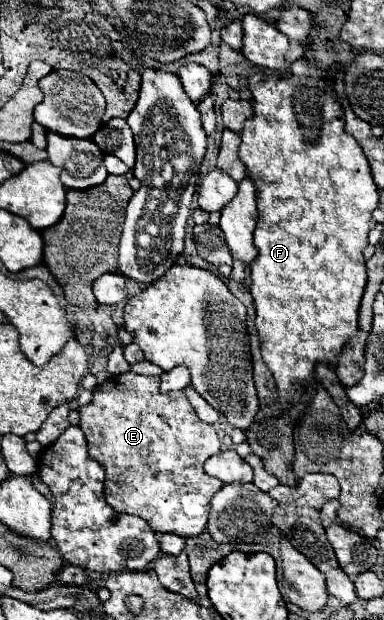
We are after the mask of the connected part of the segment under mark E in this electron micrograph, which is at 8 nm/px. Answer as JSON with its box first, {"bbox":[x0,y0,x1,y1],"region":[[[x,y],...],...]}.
{"bbox":[80,373,222,537],"region":[[[124,373],[106,379],[94,389],[94,399],[82,405],[80,429],[88,441],[88,453],[104,471],[104,495],[108,505],[120,513],[138,515],[148,521],[156,533],[176,533],[180,537],[196,537],[206,529],[210,501],[220,491],[222,483],[204,471],[204,461],[220,453],[220,439],[212,425],[198,419],[184,391],[160,393],[158,377]]]}

